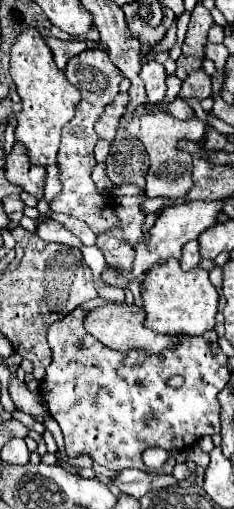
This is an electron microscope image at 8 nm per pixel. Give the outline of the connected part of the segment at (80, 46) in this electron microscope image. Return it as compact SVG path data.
M53 36L47 38L45 42L51 46L55 62L61 70L67 66L69 58L73 58L75 54L79 54L79 52L91 48L91 46L97 46L95 42L89 42L89 40L85 40L85 42L81 42L81 40L59 40L59 38L53 38Z

